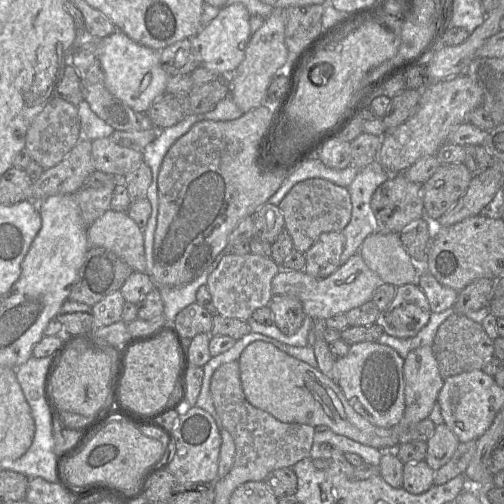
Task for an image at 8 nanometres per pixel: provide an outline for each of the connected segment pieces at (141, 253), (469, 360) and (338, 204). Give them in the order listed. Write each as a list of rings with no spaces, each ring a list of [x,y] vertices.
[[[106,211],[87,229],[89,247],[103,247],[124,260],[134,271],[146,272],[144,233],[127,212]]]
[[[453,313],[441,323],[431,349],[443,379],[472,370],[481,370],[484,364],[494,357],[493,339],[487,335],[481,323],[475,322],[462,313]]]
[[[311,178],[296,183],[278,204],[281,210],[285,231],[290,235],[294,250],[305,253],[326,232],[342,232],[348,225],[352,214],[352,203],[348,188],[338,186],[329,180],[322,178]]]

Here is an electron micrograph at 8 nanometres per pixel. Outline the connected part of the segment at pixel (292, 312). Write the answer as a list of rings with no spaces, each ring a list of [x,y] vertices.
[[[273,295],[268,307],[274,317],[274,325],[285,335],[295,334],[308,317],[301,302],[292,295]]]

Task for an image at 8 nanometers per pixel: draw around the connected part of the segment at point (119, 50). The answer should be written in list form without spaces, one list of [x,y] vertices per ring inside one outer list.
[[[119,29],[94,41],[94,54],[104,72],[106,88],[115,97],[139,112],[146,112],[151,104],[166,92],[169,75],[159,63],[159,52],[135,42]]]

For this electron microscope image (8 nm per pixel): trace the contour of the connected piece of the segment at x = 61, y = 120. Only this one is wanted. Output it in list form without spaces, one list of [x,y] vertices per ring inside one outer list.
[[[53,98],[32,120],[26,133],[25,148],[32,160],[48,169],[61,162],[81,139],[77,106],[62,98]]]

